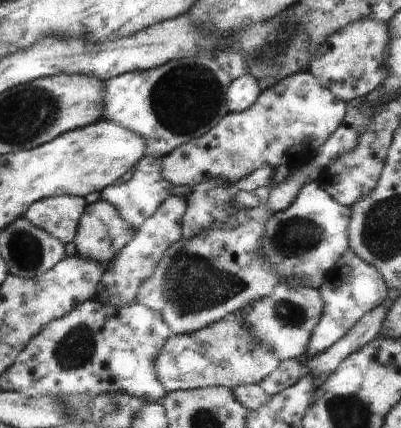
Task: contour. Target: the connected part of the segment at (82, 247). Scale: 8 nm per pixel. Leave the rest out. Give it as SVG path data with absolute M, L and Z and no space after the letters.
M98 200L86 204L84 213L79 219L77 232L73 242L76 244L77 254L87 260L102 262L110 265L113 257L132 239L133 231L130 224L120 215L117 207L109 201Z

